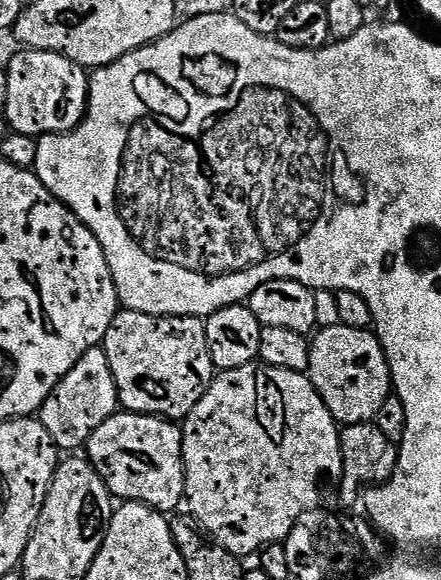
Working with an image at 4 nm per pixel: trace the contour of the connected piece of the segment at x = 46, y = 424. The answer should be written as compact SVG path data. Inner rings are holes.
M101 347L89 348L68 370L68 374L54 387L54 393L42 403L40 423L55 449L81 449L91 434L103 422L119 411L118 391L114 385L108 358ZM42 416L42 417L41 417Z

